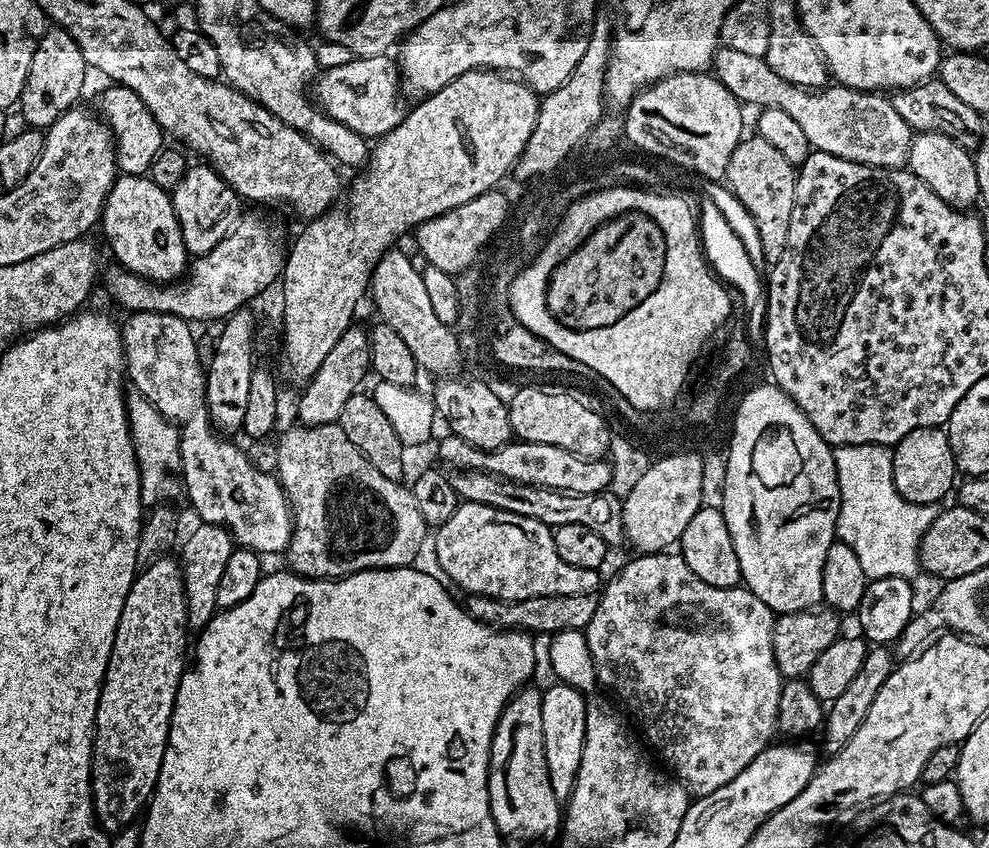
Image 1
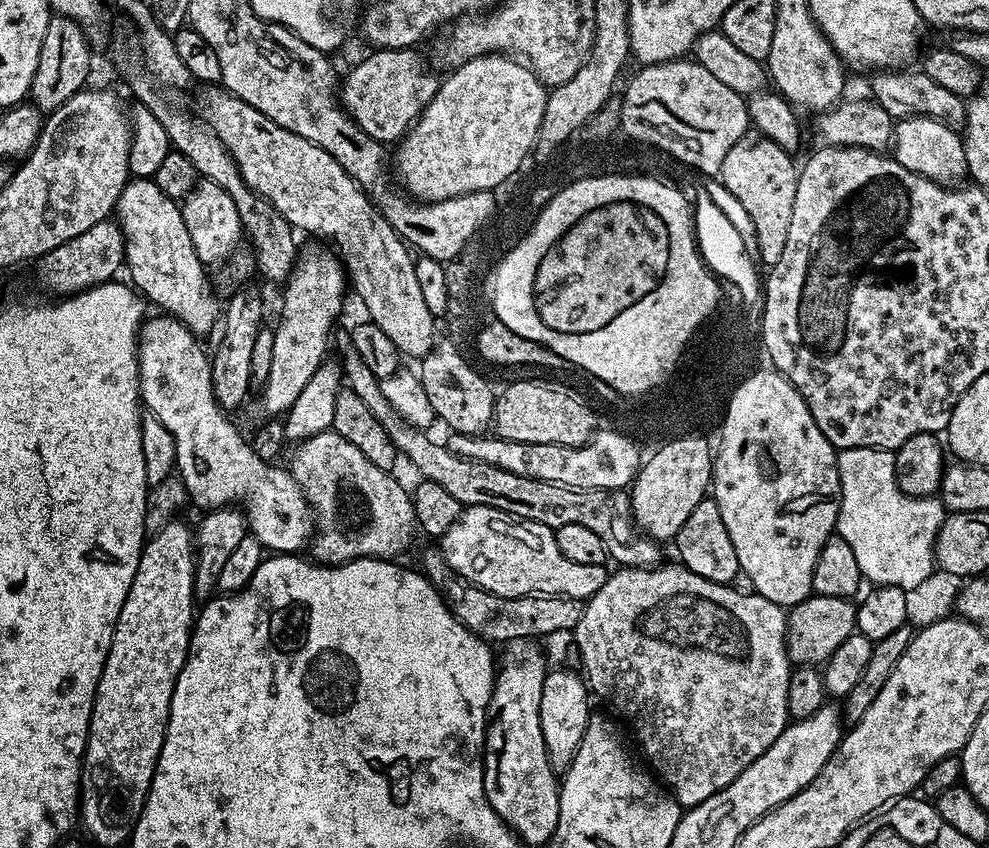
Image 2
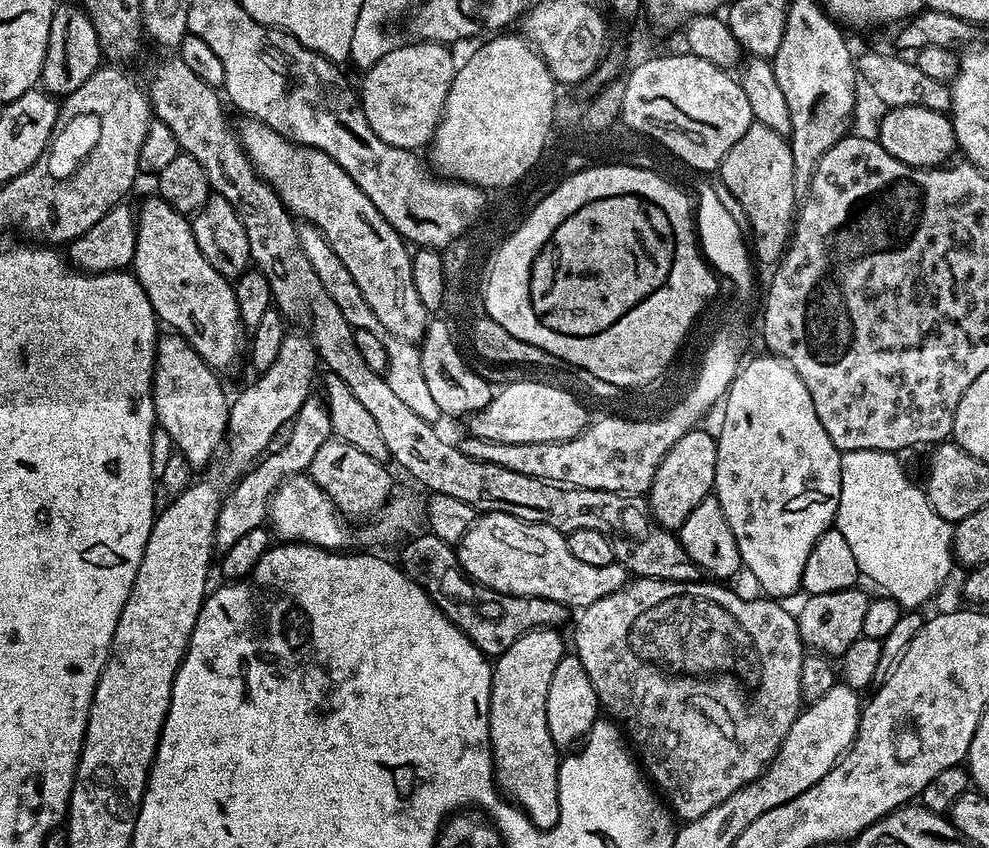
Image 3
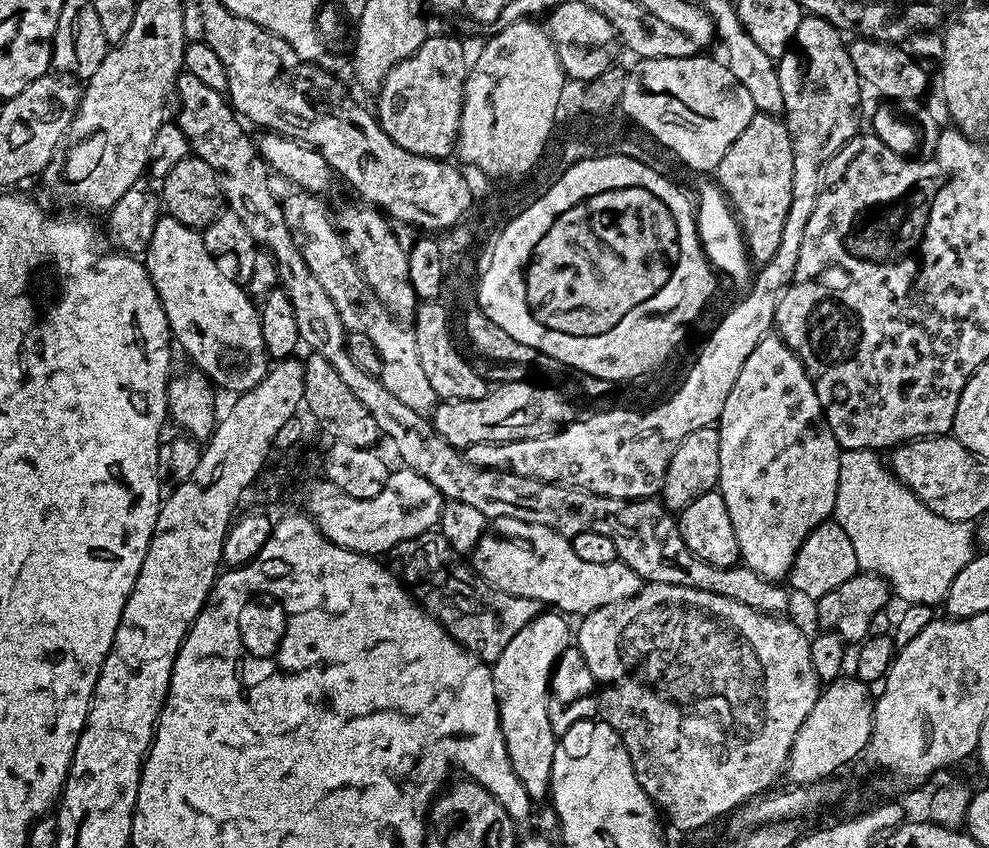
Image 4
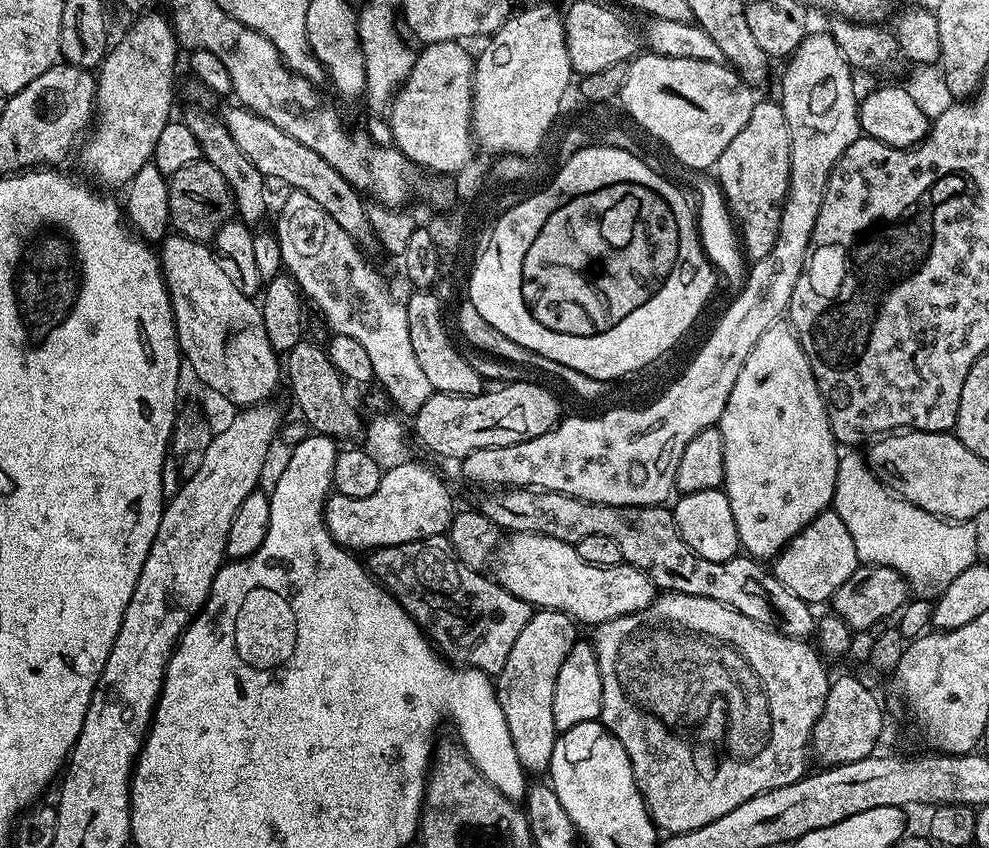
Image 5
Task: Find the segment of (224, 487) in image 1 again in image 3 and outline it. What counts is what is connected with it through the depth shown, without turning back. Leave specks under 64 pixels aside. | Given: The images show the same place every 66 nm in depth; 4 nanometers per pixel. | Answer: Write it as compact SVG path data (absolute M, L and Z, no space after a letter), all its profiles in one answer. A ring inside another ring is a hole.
M169 333L159 339L156 349L156 373L152 379L152 393L156 407L156 422L169 435L175 451L186 458L193 469L200 470L212 463L221 451L228 430L228 409L230 396L224 393L220 380L214 369L176 333ZM308 474L294 476L281 482L268 502L268 520L271 531L275 535L277 532L280 535L279 539L284 542L316 544L320 548L340 550L348 540L345 517L336 509L326 490L314 483Z

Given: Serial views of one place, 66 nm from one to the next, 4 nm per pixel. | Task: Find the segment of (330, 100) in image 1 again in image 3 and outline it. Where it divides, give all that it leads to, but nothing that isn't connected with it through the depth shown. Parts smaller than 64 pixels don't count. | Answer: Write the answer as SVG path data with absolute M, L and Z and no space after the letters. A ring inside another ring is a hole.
M432 40L415 43L404 44L401 48L400 45L394 46L386 54L386 58L380 58L372 68L363 73L364 81L358 84L360 105L366 114L370 130L374 130L374 134L378 134L382 142L409 150L420 150L420 147L423 149L431 145L458 67L458 60L452 57L453 49L449 45L436 44Z

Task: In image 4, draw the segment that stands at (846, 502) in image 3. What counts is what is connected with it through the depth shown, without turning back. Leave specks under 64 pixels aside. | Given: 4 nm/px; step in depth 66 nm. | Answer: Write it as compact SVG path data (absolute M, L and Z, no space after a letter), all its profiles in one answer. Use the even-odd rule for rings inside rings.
M870 448L841 451L834 519L854 545L860 572L881 576L905 605L939 605L958 570L973 558L973 525L934 515L876 456Z

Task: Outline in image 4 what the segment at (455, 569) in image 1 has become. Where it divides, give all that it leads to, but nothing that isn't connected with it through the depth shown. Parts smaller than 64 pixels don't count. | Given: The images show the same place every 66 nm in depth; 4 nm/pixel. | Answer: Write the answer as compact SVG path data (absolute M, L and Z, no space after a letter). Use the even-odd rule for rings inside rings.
M498 518L489 523L478 546L470 553L470 567L492 588L514 594L518 598L536 600L542 606L555 606L564 614L587 614L602 606L617 604L638 594L642 587L640 576L634 574L634 570L630 570L630 566L626 566L619 558L605 563L582 562L582 558L574 554L569 537L534 522L518 522L518 518Z

